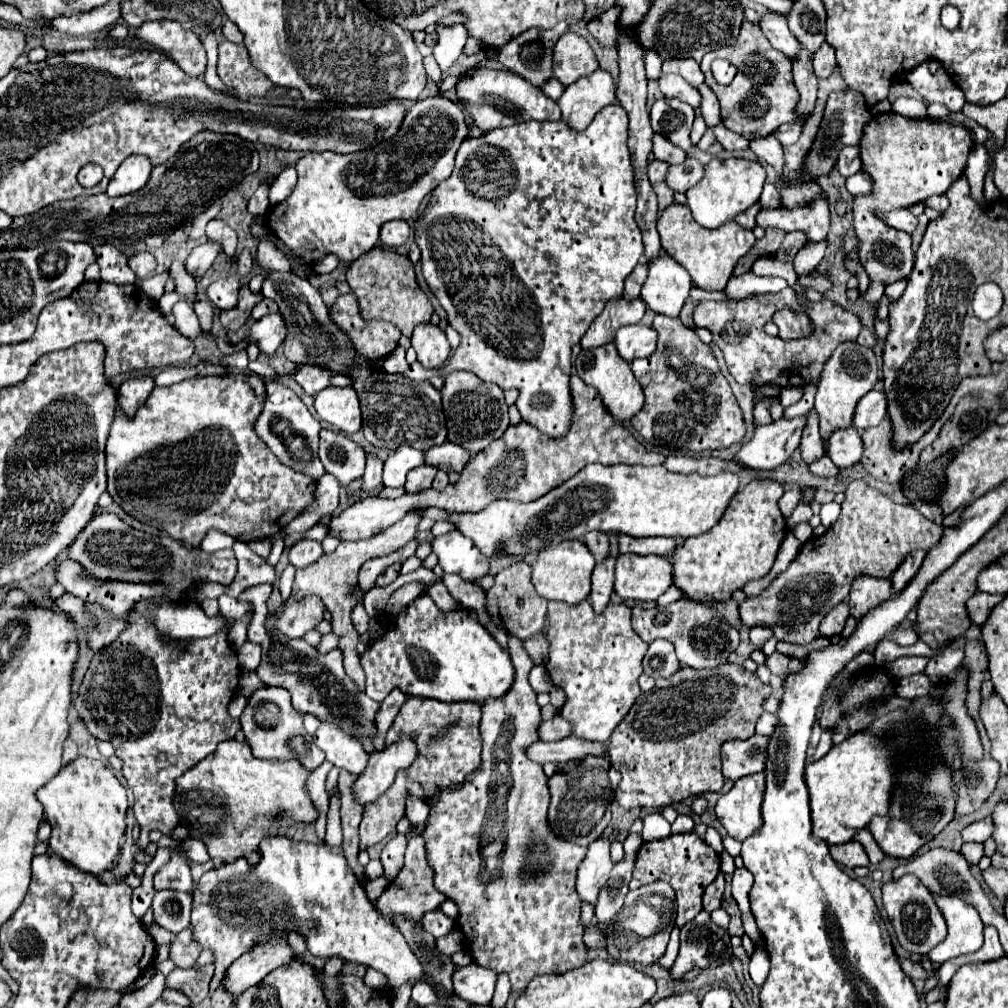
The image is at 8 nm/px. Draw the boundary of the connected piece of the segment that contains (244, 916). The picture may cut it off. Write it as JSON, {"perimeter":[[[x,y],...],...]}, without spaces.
{"perimeter":[[[267,836],[261,846],[261,860],[251,866],[243,856],[231,864],[221,864],[201,876],[201,880],[193,886],[191,898],[191,930],[193,942],[201,948],[207,948],[215,956],[215,970],[223,972],[233,960],[241,954],[253,950],[263,936],[271,938],[287,938],[291,932],[305,938],[307,950],[313,956],[331,958],[339,956],[355,964],[371,966],[383,972],[389,978],[391,986],[401,986],[405,982],[423,980],[423,968],[411,948],[407,946],[401,932],[393,926],[393,922],[377,912],[377,908],[369,902],[365,888],[359,878],[349,868],[345,854],[341,848],[333,848],[329,844],[311,844],[297,842],[285,836]]]}

